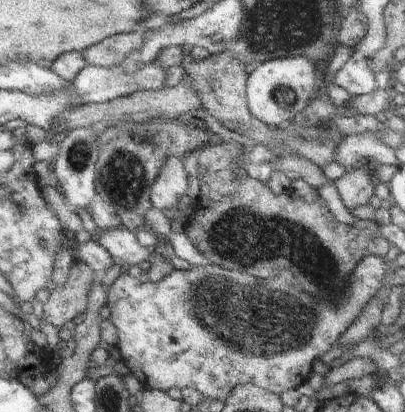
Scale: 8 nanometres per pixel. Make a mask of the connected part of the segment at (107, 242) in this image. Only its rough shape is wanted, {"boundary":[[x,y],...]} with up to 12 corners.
{"boundary":[[122,226],[101,233],[99,243],[125,267],[148,260],[135,230]]}

